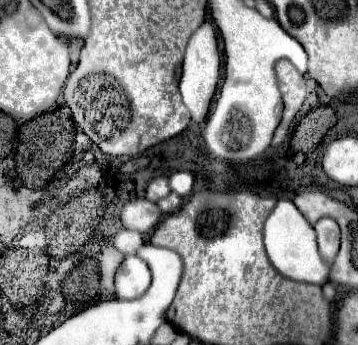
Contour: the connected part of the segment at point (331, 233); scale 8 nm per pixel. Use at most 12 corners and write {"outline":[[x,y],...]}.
{"outline":[[333,218],[315,224],[319,252],[333,264],[339,252],[339,226]]}

